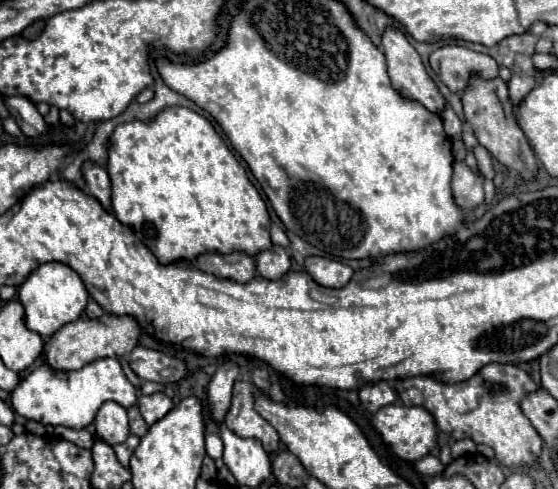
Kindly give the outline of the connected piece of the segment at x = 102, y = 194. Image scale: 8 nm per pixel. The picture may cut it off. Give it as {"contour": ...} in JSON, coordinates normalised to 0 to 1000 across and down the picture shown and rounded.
{"contour":[[[156,327],[149,335],[149,364],[159,393],[185,417],[188,429],[199,429],[199,376],[195,376],[195,360],[188,344]]]}

